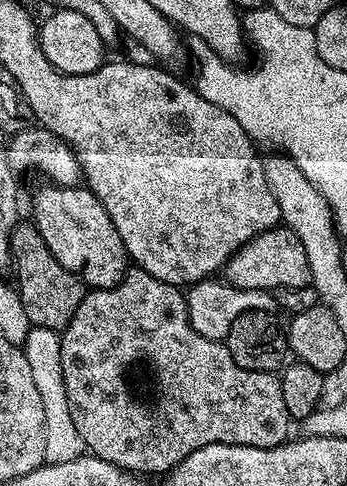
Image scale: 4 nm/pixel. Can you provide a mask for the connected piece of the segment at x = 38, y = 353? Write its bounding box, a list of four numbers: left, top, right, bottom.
[23,326,87,463]

